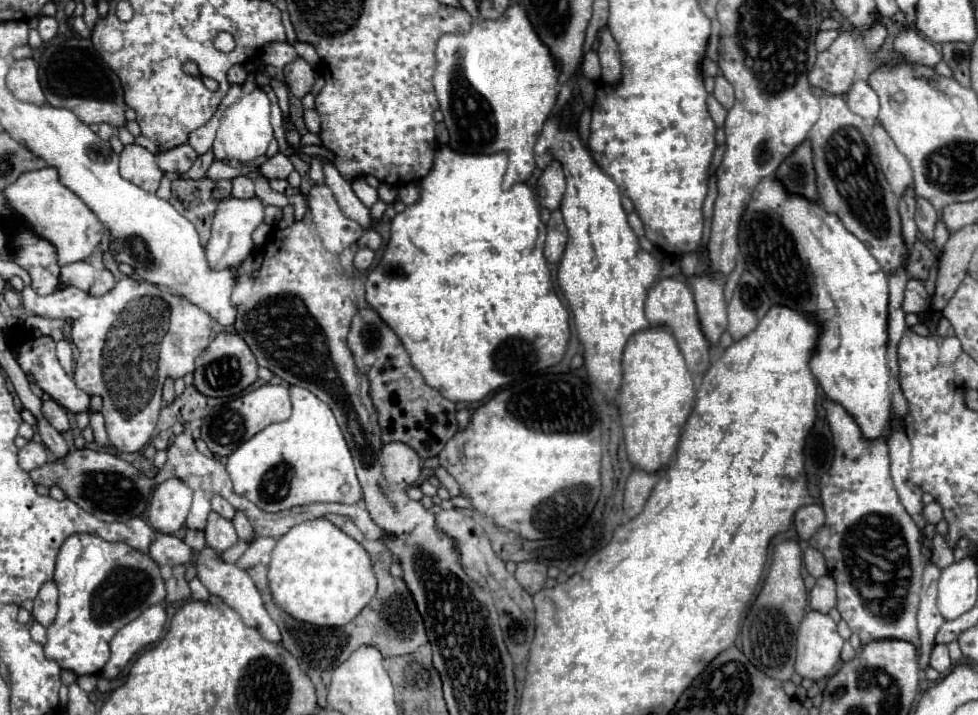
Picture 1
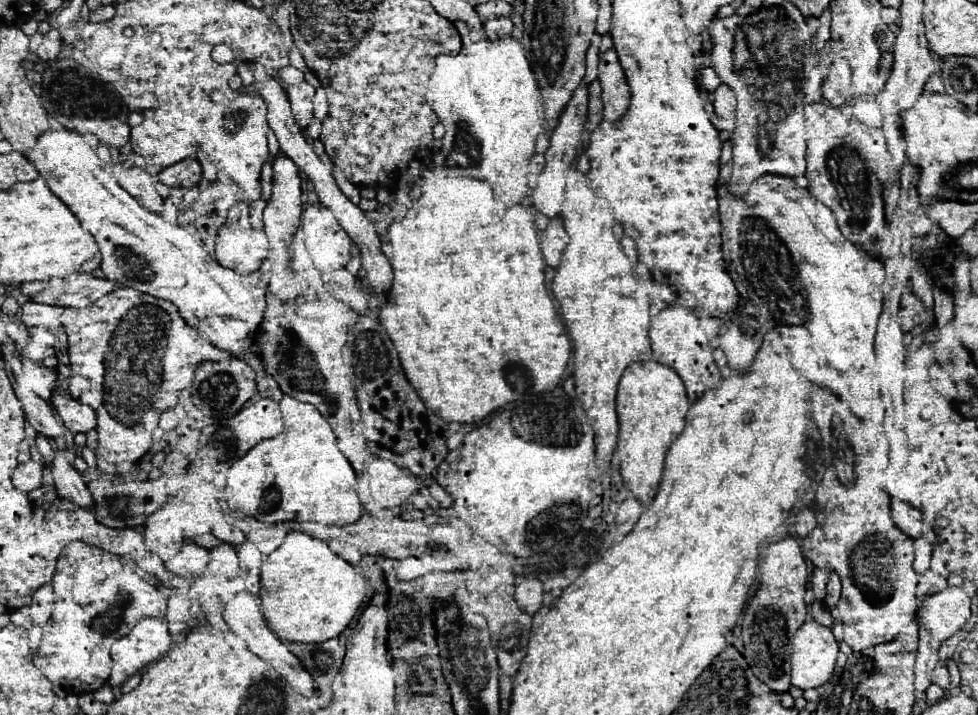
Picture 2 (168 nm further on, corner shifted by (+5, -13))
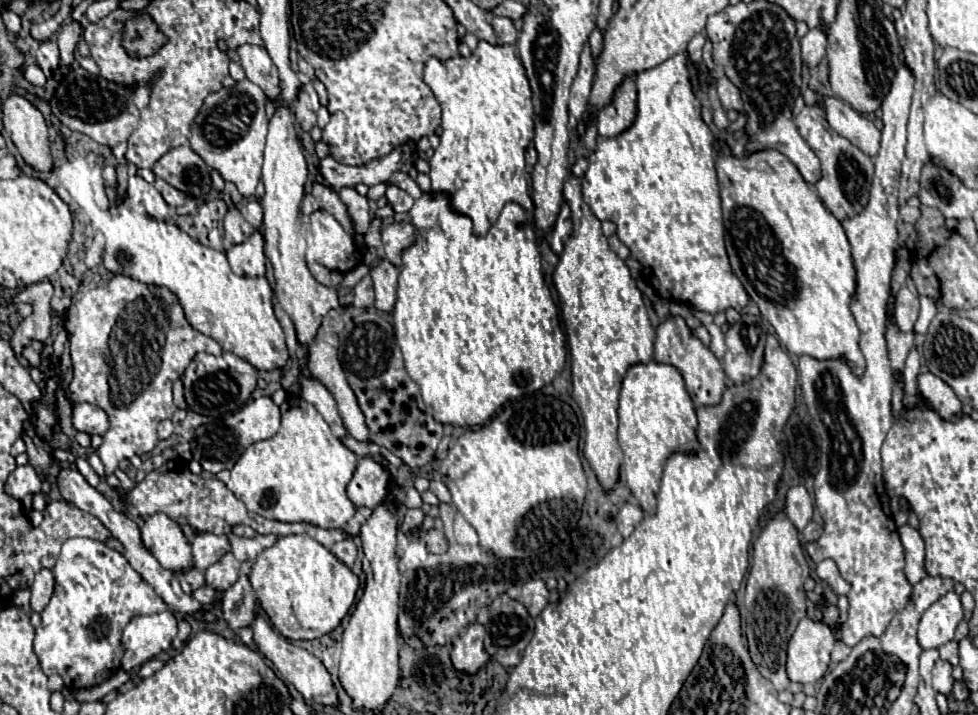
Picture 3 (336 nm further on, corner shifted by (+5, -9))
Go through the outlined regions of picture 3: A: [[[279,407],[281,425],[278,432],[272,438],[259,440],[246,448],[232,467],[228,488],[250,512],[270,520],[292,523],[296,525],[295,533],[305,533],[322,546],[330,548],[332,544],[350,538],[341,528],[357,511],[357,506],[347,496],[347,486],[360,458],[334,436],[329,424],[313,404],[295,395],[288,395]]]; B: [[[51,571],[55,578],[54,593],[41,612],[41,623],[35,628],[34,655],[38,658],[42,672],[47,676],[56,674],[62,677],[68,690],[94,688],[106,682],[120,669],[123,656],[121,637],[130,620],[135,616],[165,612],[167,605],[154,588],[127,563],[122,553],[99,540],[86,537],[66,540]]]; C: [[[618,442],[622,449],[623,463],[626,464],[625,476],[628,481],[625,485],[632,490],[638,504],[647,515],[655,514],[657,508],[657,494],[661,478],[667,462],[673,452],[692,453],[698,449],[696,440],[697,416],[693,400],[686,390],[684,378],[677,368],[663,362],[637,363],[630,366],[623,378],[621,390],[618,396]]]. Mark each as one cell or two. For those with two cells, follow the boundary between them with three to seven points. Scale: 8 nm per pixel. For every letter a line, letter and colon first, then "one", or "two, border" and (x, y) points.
A: two, border (296, 525), (299, 522), (308, 521), (319, 527), (340, 529)
B: one
C: one

